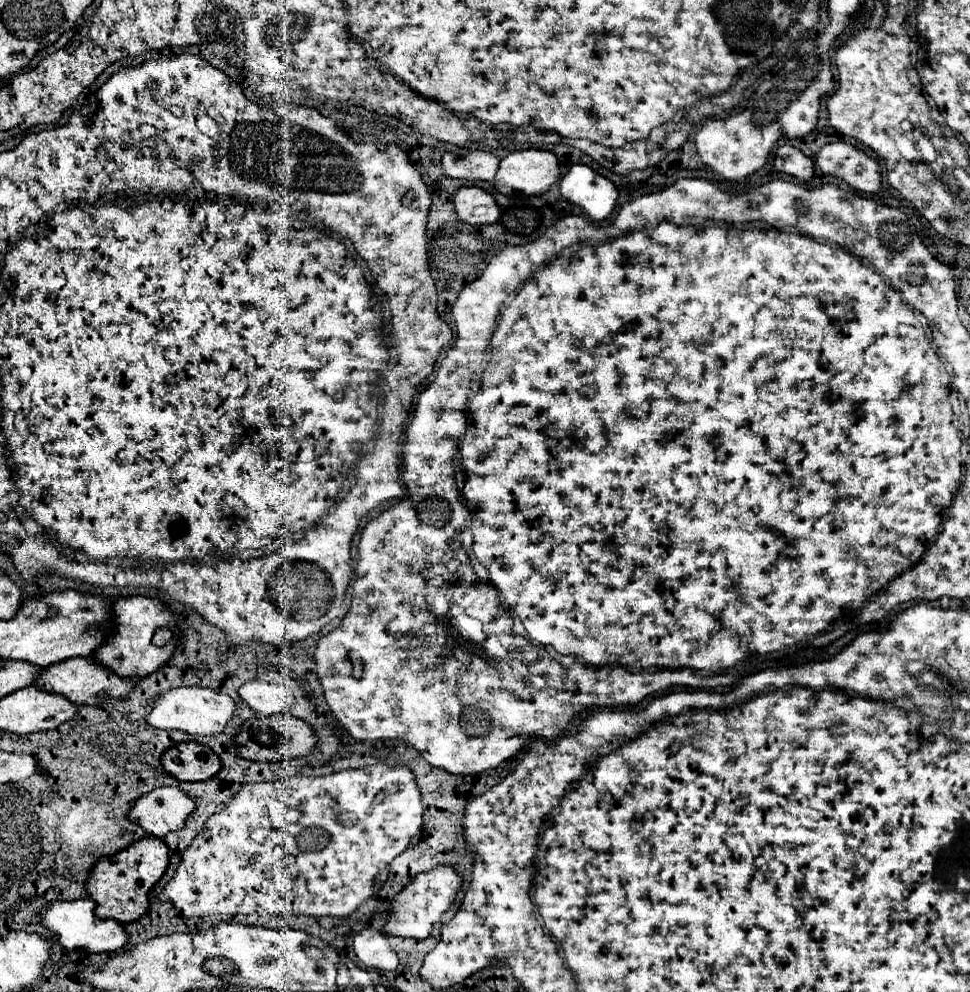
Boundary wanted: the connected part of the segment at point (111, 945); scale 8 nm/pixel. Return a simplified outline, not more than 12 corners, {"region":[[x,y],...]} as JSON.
{"region":[[91,899],[53,901],[39,913],[67,951],[125,945],[117,921],[99,919]]}

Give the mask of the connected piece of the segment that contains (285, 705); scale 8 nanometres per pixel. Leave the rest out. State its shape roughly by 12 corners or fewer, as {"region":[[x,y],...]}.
{"region":[[249,681],[237,693],[257,715],[283,713],[293,693]]}

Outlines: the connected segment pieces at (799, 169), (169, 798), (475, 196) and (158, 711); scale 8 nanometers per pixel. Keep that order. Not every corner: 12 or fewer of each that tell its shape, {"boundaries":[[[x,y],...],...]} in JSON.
{"boundaries":[[[781,145],[775,169],[811,181],[815,163],[799,149]],[[159,787],[131,805],[127,819],[163,839],[181,829],[195,801]],[[479,187],[453,195],[459,219],[473,227],[501,217],[495,199]],[[203,687],[155,699],[145,723],[189,735],[223,731],[235,701]]]}

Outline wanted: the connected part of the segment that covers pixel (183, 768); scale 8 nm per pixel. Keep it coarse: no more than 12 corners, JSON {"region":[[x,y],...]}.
{"region":[[169,747],[161,767],[179,781],[205,781],[221,769],[209,747]]}

